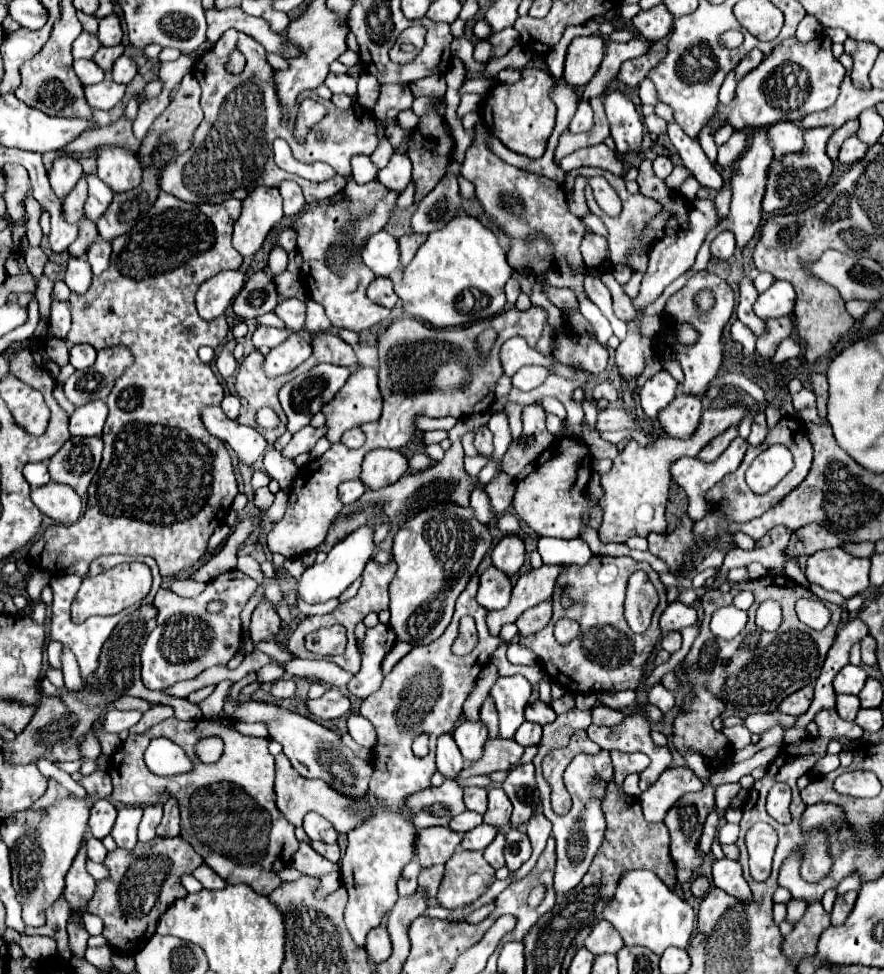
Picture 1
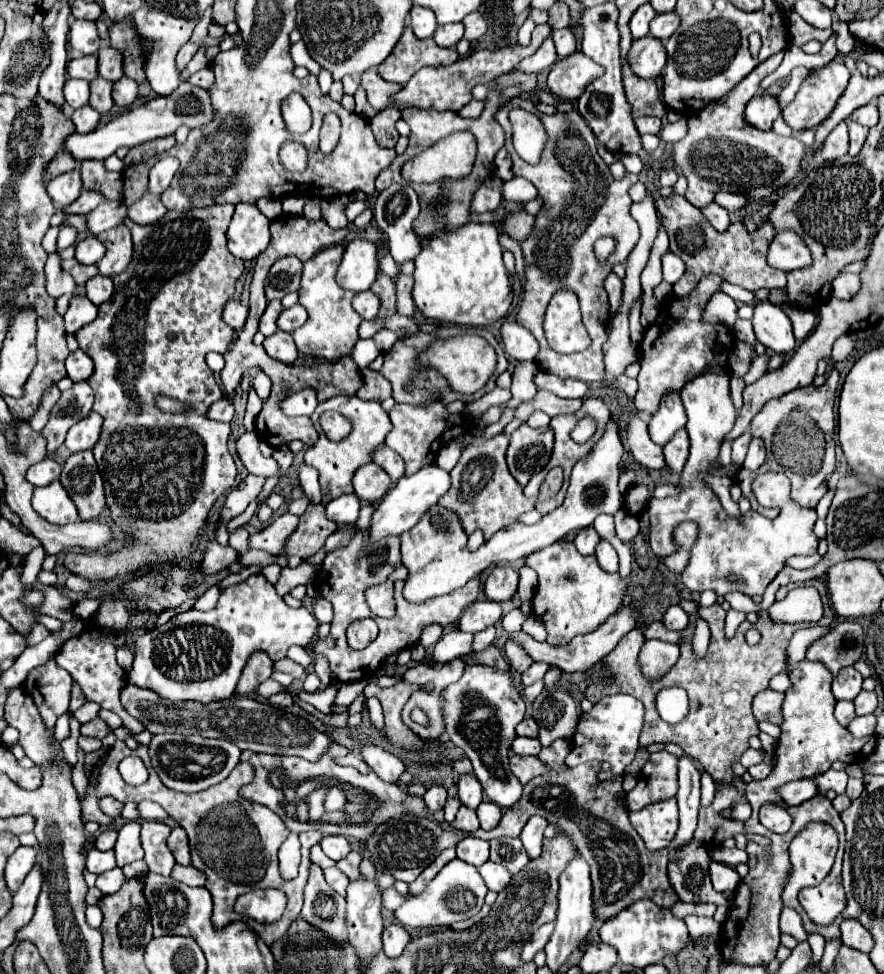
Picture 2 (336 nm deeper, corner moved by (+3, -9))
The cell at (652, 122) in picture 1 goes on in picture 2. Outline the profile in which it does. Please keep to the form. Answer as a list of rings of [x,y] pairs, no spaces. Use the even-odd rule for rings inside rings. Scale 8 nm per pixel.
[[[643,115],[639,119],[635,119],[635,127],[637,131],[643,135],[643,133],[653,133],[657,135],[659,129],[661,129],[661,119],[659,117],[653,117],[653,115]]]

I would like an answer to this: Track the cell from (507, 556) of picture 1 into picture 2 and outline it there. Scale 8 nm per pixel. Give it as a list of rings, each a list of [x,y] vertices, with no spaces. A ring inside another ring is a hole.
[[[511,565],[495,567],[483,583],[483,593],[489,601],[509,601],[517,591],[517,579],[517,571]]]

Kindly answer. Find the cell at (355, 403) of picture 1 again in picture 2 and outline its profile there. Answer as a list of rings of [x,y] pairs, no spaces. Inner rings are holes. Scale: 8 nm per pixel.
[[[335,397],[335,399],[327,399],[327,401],[319,403],[315,413],[311,415],[311,419],[315,423],[315,429],[319,431],[319,441],[305,451],[305,463],[319,471],[321,493],[323,495],[329,493],[329,495],[333,495],[333,499],[341,497],[345,493],[353,493],[351,477],[353,477],[355,469],[371,461],[371,453],[375,453],[375,449],[383,445],[385,435],[391,431],[389,415],[383,411],[379,401],[361,401],[359,397]],[[329,409],[335,409],[341,415],[355,415],[355,429],[351,429],[351,433],[341,441],[327,439],[327,435],[323,433],[323,429],[319,425],[319,415]]]

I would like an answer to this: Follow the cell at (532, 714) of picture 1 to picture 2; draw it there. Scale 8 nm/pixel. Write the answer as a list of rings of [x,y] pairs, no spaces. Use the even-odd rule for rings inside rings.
[[[523,719],[519,725],[517,725],[517,735],[523,735],[523,737],[537,737],[539,733],[539,727],[533,719]]]

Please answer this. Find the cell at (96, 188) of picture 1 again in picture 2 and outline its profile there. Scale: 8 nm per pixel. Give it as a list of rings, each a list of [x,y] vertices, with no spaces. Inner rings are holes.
[[[89,237],[89,239],[83,239],[81,243],[77,243],[75,259],[83,265],[95,265],[103,253],[105,253],[103,243],[97,237]]]

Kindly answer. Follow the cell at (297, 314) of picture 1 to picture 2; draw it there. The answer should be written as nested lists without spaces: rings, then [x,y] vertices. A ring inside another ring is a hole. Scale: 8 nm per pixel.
[[[299,303],[289,307],[289,309],[283,309],[283,313],[279,315],[277,319],[277,327],[281,331],[287,331],[287,333],[293,333],[295,329],[299,329],[303,323],[307,321],[307,311],[305,307],[301,307]]]

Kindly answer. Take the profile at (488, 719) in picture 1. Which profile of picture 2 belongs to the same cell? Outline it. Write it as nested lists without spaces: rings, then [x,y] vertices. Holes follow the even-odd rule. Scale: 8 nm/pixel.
[[[465,665],[461,679],[451,683],[451,687],[445,687],[441,695],[449,741],[467,753],[485,795],[501,809],[509,809],[519,801],[523,791],[509,769],[509,749],[515,739],[515,725],[521,721],[521,713],[525,713],[525,701],[513,687],[513,675],[489,665]]]

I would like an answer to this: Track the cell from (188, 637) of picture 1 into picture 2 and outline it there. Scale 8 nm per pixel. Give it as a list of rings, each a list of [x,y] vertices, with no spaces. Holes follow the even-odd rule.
[[[255,573],[249,579],[221,589],[221,597],[211,611],[185,611],[177,617],[173,617],[169,623],[165,623],[159,629],[151,631],[133,631],[131,639],[135,643],[135,661],[133,669],[129,671],[129,681],[137,687],[145,687],[155,691],[163,699],[177,701],[199,701],[199,703],[213,703],[221,699],[229,699],[237,687],[237,681],[241,677],[243,667],[247,665],[247,659],[255,651],[267,653],[273,661],[279,661],[285,657],[287,649],[291,645],[309,647],[315,641],[319,621],[307,607],[293,609],[289,607],[283,597],[277,595],[275,587],[261,575]]]

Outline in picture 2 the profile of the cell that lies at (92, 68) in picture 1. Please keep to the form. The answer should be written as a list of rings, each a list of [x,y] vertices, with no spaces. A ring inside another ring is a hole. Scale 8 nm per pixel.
[[[67,79],[63,93],[71,109],[79,109],[89,103],[89,83],[83,79]]]

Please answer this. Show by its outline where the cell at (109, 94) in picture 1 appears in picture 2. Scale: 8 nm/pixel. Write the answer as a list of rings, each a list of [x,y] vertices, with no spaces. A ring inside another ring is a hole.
[[[89,105],[77,109],[77,111],[71,115],[71,121],[73,121],[73,125],[75,125],[75,131],[79,131],[79,133],[93,131],[93,129],[97,127],[99,119],[101,119],[101,115],[99,115],[93,107],[89,107]]]

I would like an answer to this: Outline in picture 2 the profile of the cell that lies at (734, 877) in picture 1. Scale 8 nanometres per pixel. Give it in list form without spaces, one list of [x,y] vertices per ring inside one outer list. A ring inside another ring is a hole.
[[[711,861],[709,873],[711,873],[711,881],[713,881],[715,891],[721,891],[721,893],[723,891],[733,891],[741,881],[739,873],[733,867],[717,863],[717,861]]]

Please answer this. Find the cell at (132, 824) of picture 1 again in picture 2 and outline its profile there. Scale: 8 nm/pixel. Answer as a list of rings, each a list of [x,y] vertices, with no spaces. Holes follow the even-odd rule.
[[[129,821],[119,829],[119,839],[115,843],[115,855],[117,855],[117,867],[123,867],[131,861],[143,859],[143,849],[139,841],[139,829],[141,825],[137,821]]]

